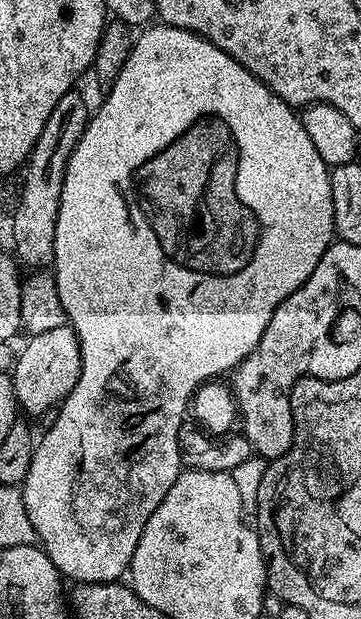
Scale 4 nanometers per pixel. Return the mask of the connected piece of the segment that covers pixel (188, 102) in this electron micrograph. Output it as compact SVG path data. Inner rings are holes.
M163 24L149 25L141 34L144 35L141 38L139 35L133 41L132 51L122 68L122 72L118 76L118 80L114 80L114 84L107 87L105 94L108 95L105 96L104 103L97 110L95 107L94 113L89 117L88 127L84 129L84 134L76 142L76 147L74 147L71 156L68 158L68 165L64 168L62 196L58 204L58 220L56 221L56 231L54 232L54 277L58 284L58 296L62 300L62 308L64 309L67 325L71 326L72 331L76 333L76 339L80 345L82 368L74 388L64 397L64 401L60 403L55 411L55 414L57 413L56 419L49 424L48 431L44 434L44 439L41 437L37 441L36 451L30 460L30 472L26 472L22 483L24 507L30 516L30 524L34 524L36 542L40 549L46 552L46 556L50 556L54 568L58 568L60 575L72 584L81 582L115 582L123 579L129 573L132 557L134 556L134 548L138 548L138 540L142 540L142 528L146 528L146 520L150 520L150 516L154 516L154 508L158 508L158 504L162 504L166 492L170 492L170 488L174 488L174 480L178 480L180 475L182 463L180 460L180 449L178 448L178 436L180 435L181 426L185 425L186 415L190 410L192 393L198 389L201 382L219 379L221 376L235 370L237 364L256 347L258 340L262 338L262 332L266 332L266 324L270 324L270 316L274 316L278 304L282 304L282 300L286 300L286 296L290 296L295 292L308 279L310 272L314 272L318 260L322 260L326 248L332 245L336 232L334 200L330 192L330 180L332 179L330 167L323 162L317 149L314 148L314 143L303 126L301 115L293 107L285 104L265 82L258 80L258 76L254 76L246 68L242 68L242 64L238 64L238 60L234 60L226 52L222 52L222 48L210 44L210 40L206 40L189 30Z

